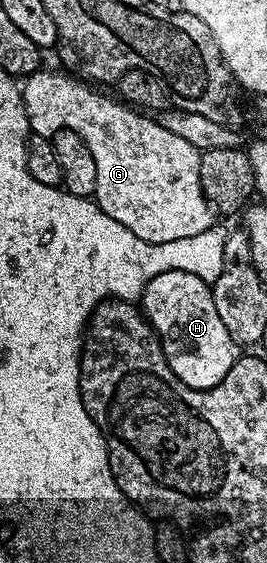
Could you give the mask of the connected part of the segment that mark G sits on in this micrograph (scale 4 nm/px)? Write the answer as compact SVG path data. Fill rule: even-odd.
M46 70L25 76L21 84L31 132L52 137L67 127L84 137L96 160L93 198L108 217L120 221L124 229L132 229L136 237L149 243L196 237L196 233L215 226L215 212L204 197L204 189L200 189L201 152L194 145L164 129L157 118L149 119L149 114L139 113L117 98L90 92L85 82L69 74ZM186 159L190 167L186 167Z

